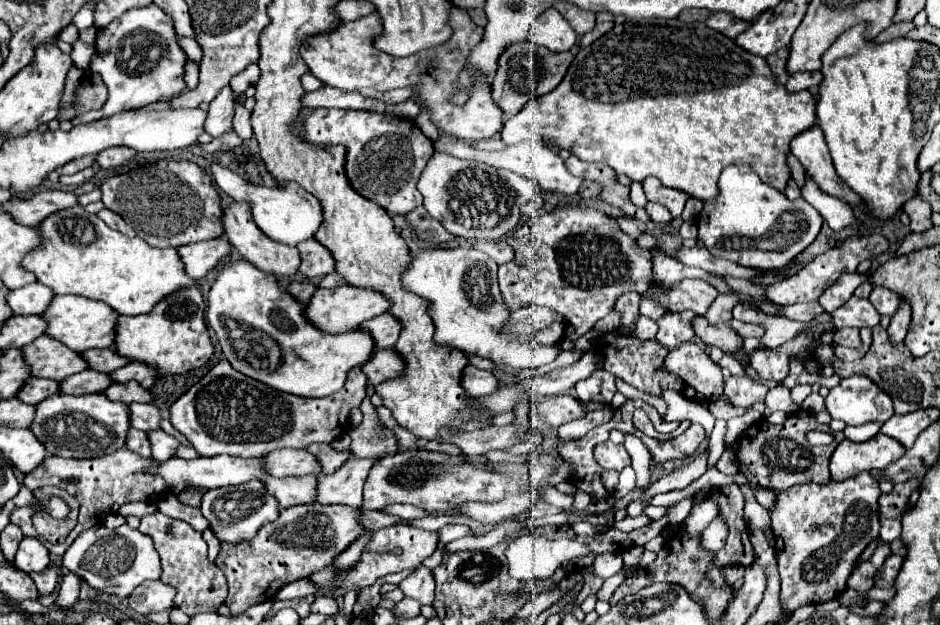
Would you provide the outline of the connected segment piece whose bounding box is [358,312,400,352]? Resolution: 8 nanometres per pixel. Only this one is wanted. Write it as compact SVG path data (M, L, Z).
M380 314L376 318L370 318L366 322L362 322L358 326L358 330L364 330L372 336L374 340L374 350L386 350L392 348L394 342L398 340L398 332L400 332L400 324L396 318L392 318L392 314Z

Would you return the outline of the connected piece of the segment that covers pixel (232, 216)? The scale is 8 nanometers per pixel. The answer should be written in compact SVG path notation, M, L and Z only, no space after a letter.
M230 204L226 210L224 210L224 216L222 216L222 224L224 224L224 232L230 240L230 244L240 252L240 256L248 262L252 262L258 270L262 270L264 274L270 274L270 276L276 276L276 280L280 284L292 280L298 272L298 266L300 266L300 254L296 248L292 246L286 246L286 244L280 244L280 242L274 242L270 238L266 238L262 234L262 230L258 230L258 226L254 224L252 220L252 212L250 212L250 206L248 204Z

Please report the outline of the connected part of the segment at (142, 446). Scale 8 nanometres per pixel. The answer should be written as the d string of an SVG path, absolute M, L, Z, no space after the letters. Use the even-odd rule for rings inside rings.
M132 428L130 434L126 436L126 448L132 450L132 452L136 452L136 454L142 456L142 458L150 458L150 454L152 454L146 432L142 432L142 430L134 430L134 428Z

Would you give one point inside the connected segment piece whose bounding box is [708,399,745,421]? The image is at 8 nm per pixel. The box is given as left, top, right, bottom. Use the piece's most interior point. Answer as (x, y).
(719, 409)

